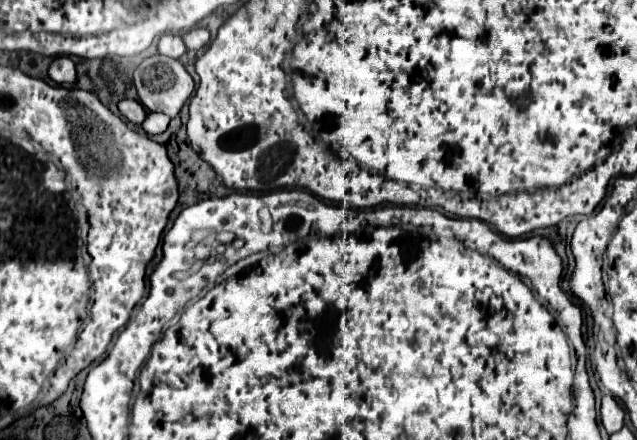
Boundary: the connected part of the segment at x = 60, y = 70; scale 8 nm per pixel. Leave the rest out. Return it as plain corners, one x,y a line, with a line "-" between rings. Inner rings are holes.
56,56
48,68
48,74
56,84
74,84
76,82
74,62
68,56

